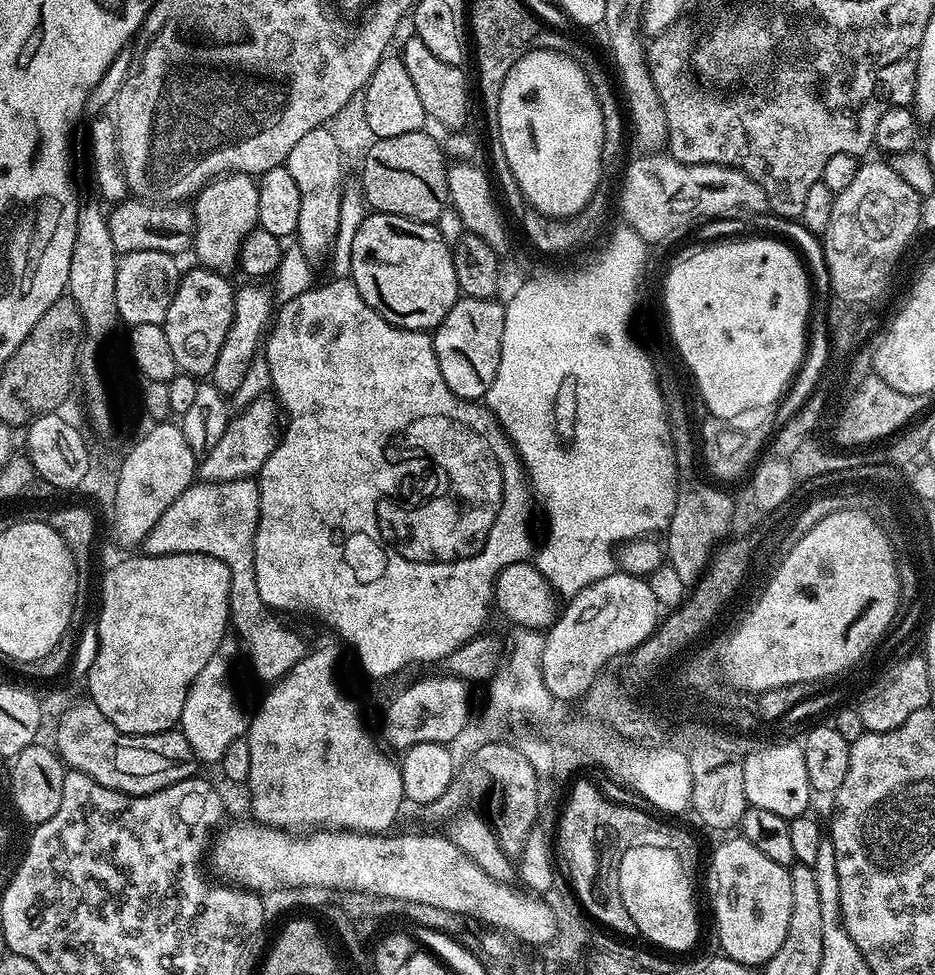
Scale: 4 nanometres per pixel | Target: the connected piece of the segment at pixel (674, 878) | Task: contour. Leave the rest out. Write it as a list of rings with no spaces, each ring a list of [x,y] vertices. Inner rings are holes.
[[[634,846],[622,854],[622,862],[618,866],[622,902],[630,918],[634,918],[637,933],[641,937],[644,935],[649,945],[657,944],[652,945],[657,949],[684,952],[696,944],[700,924],[696,921],[696,904],[692,901],[692,884],[688,876],[689,869],[684,868],[677,854],[670,850]]]

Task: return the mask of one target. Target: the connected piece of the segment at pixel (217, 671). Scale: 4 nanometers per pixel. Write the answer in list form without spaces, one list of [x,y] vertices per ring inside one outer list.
[[[221,650],[202,666],[198,678],[190,686],[186,694],[186,706],[182,706],[182,714],[178,725],[179,731],[184,733],[186,742],[190,742],[190,750],[194,750],[197,761],[201,765],[219,765],[226,750],[235,739],[247,733],[250,723],[249,713],[244,713],[232,684],[228,681],[227,651]]]

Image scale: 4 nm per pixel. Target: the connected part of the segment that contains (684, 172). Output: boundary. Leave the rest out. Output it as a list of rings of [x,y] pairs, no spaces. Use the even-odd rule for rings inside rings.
[[[661,154],[640,156],[629,162],[620,188],[620,208],[629,226],[647,245],[655,246],[682,239],[695,224],[700,226],[729,214],[767,213],[770,201],[766,190],[740,168],[725,164],[687,164]]]

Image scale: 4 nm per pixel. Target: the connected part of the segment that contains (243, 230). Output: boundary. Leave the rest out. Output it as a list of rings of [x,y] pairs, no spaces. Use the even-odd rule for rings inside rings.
[[[230,172],[221,174],[215,180],[209,180],[194,197],[194,211],[196,213],[196,239],[194,241],[194,253],[201,265],[211,268],[213,272],[221,274],[231,273],[231,268],[237,267],[240,259],[240,247],[246,238],[258,227],[258,183],[249,173]]]

